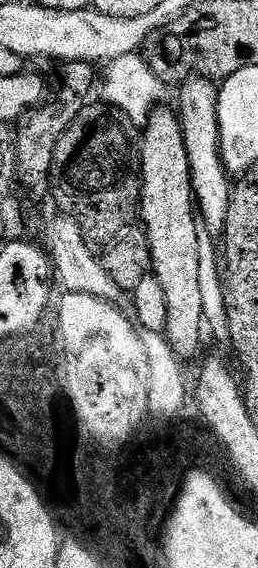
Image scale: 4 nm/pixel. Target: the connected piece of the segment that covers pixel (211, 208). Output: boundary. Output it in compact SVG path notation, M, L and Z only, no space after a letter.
M195 75L182 82L180 89L177 113L181 119L184 145L187 147L189 166L192 171L194 200L204 228L213 235L219 235L225 229L227 208L230 207L232 193L231 177L221 157L218 121L220 88L212 78Z

